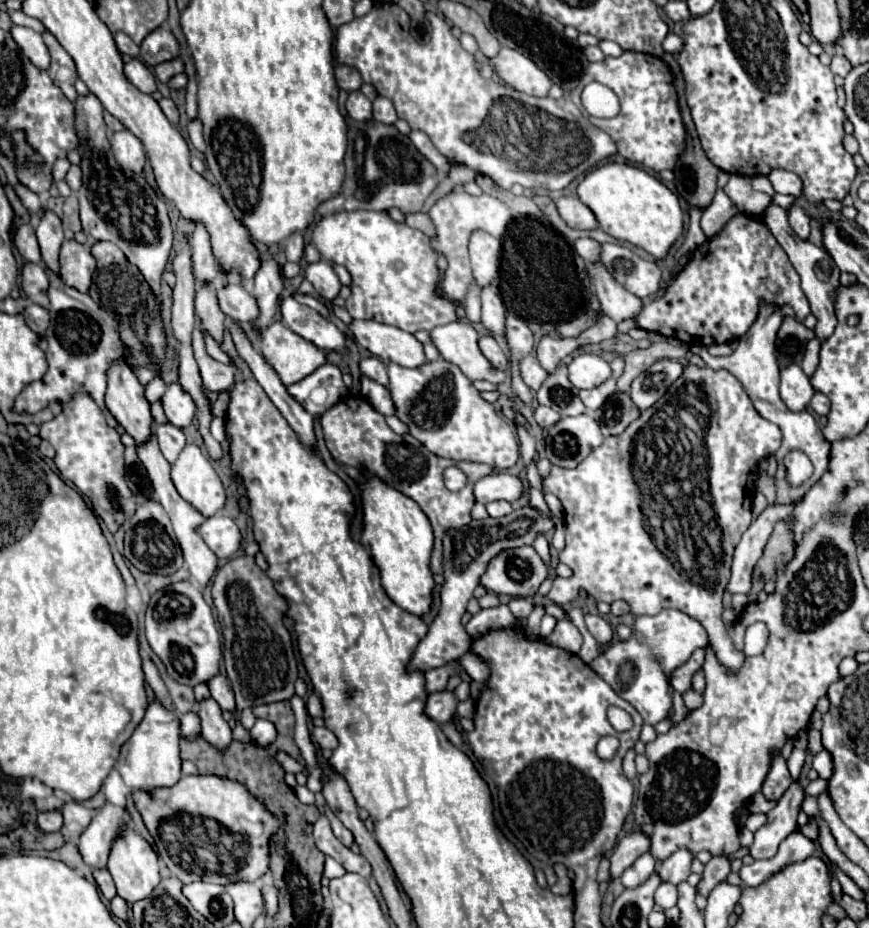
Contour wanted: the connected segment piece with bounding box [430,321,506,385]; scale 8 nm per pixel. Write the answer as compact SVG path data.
M454 321L448 325L434 327L430 331L430 337L432 337L434 347L440 351L440 355L446 361L458 365L470 381L486 379L486 381L498 385L506 379L506 375L502 371L494 369L488 363L488 359L482 355L480 347L478 347L478 333L474 331L474 327L470 323Z

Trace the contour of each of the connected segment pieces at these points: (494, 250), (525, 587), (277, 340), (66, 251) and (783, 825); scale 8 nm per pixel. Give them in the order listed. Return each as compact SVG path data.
M474 231L470 237L470 263L478 289L484 289L498 275L500 241L484 231Z
M532 545L504 549L488 563L480 585L496 595L532 597L548 577L548 567Z
M276 321L262 333L262 357L284 385L298 383L326 363L324 351Z
M74 239L62 243L60 277L66 285L86 293L92 283L94 269L96 269L96 261L94 261L92 253L82 243L78 243Z
M792 783L780 797L778 805L768 813L768 821L754 833L754 843L750 845L750 855L754 859L772 859L778 851L778 845L796 831L796 815L802 801L802 787L798 783Z

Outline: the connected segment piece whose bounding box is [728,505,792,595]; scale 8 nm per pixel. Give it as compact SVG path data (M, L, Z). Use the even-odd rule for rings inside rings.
M770 505L766 511L746 529L742 541L734 551L732 563L732 577L728 583L728 591L734 593L748 593L750 591L750 577L756 561L762 555L762 549L772 533L776 521L786 519L792 513L792 505Z

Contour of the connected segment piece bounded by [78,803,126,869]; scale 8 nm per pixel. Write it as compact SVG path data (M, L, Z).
M106 803L92 819L88 829L78 839L78 853L82 861L92 869L104 869L110 853L110 845L118 835L120 823L126 821L126 813L120 807Z

